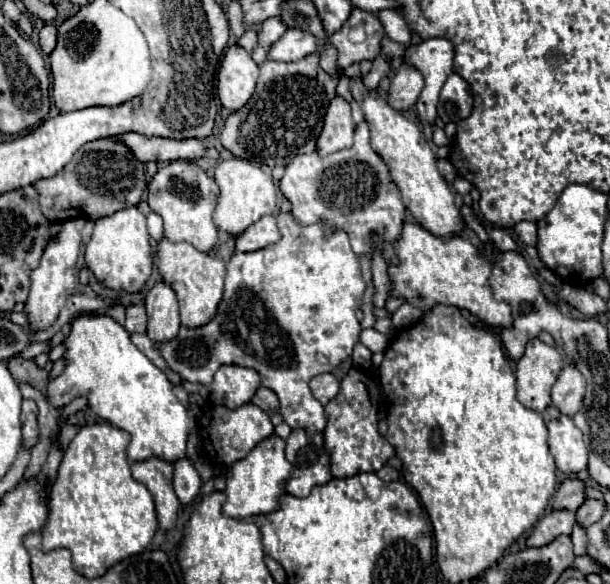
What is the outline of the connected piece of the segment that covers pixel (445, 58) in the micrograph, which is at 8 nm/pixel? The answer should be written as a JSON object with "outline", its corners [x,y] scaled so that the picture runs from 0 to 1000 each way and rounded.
{"outline":[[[705,65],[685,79],[672,79],[662,96],[698,134],[698,147],[682,175],[685,199],[689,199],[689,205],[711,212],[715,178],[718,178],[725,144],[741,127],[744,79],[731,65]]]}

